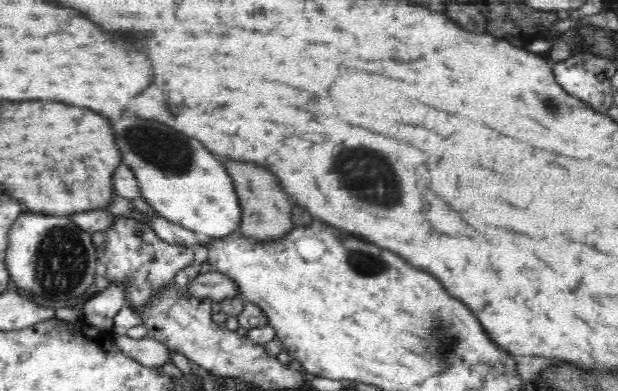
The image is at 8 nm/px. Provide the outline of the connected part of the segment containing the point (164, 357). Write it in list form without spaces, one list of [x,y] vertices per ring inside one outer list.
[[[117,331],[117,344],[122,353],[129,358],[147,367],[159,367],[166,363],[172,363],[172,353],[162,342],[145,337],[142,339],[129,338],[123,332]]]

